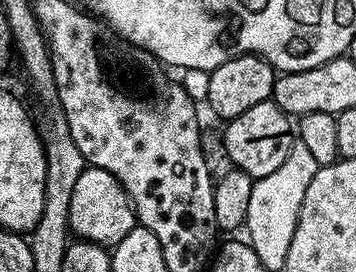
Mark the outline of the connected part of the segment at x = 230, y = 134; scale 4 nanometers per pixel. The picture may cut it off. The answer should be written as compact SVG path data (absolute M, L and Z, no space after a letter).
M273 99L262 101L246 113L227 120L224 126L224 151L235 170L246 173L253 181L274 173L286 161L294 142L294 119L287 115Z

